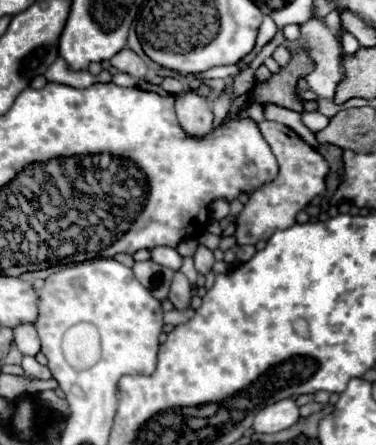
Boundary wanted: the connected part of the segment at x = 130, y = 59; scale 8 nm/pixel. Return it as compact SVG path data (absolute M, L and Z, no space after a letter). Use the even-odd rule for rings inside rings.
M122 48L122 50L110 60L110 64L112 64L116 70L126 72L126 74L130 74L130 76L134 76L134 78L144 78L146 72L148 72L148 66L144 64L144 60L142 60L134 50L130 50L130 48Z

